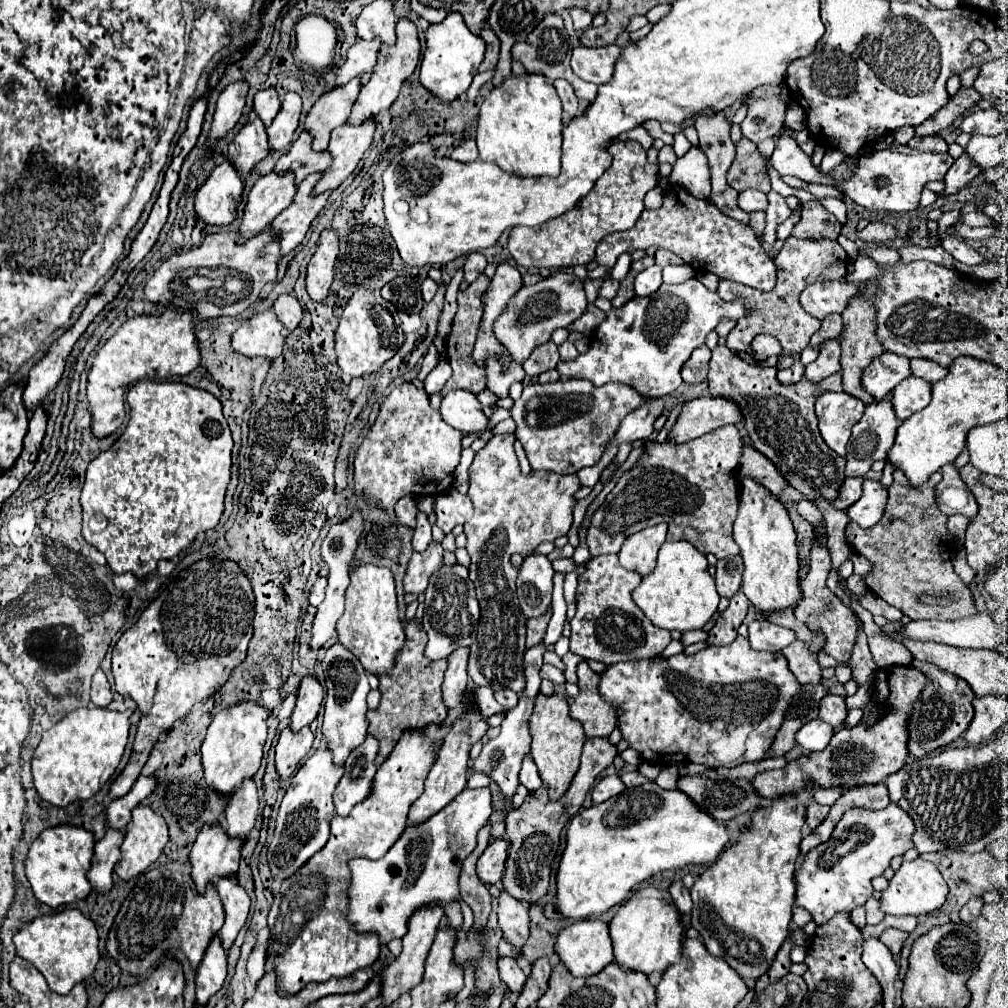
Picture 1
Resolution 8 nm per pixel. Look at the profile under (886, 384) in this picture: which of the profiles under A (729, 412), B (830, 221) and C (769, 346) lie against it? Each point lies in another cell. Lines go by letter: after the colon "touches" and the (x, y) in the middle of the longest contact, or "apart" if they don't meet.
A: apart
B: apart
C: apart

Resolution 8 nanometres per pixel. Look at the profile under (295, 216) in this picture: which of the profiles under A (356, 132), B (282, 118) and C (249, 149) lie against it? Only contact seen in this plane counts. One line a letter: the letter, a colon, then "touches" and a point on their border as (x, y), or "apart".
A: touches (316, 184)
B: apart
C: apart

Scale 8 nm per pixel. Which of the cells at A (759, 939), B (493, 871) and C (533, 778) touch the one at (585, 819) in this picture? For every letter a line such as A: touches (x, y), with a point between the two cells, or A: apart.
A: touches (718, 856)
B: apart
C: apart

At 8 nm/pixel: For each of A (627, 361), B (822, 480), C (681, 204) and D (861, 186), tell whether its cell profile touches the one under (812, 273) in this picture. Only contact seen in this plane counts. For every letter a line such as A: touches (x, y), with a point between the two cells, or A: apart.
A: touches (734, 298)
B: touches (729, 347)
C: touches (752, 286)
D: apart

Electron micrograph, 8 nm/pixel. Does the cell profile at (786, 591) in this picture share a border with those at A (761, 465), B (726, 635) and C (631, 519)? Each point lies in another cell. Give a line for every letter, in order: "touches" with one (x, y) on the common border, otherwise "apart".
A: touches (760, 483)
B: touches (746, 596)
C: touches (736, 516)

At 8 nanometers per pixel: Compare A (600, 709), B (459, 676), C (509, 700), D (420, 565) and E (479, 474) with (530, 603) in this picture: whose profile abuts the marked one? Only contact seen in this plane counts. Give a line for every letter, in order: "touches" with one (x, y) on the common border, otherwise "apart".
A: apart
B: apart
C: apart
D: apart
E: touches (517, 596)

